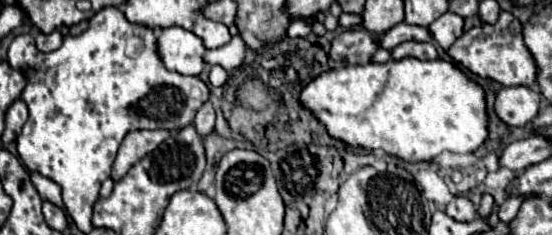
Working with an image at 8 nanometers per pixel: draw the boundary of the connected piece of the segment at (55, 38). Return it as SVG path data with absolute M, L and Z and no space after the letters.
M54 30L52 34L38 34L36 36L36 48L40 50L40 52L52 52L52 50L56 50L56 48L60 48L60 44L62 44L62 34L58 32L58 30Z

